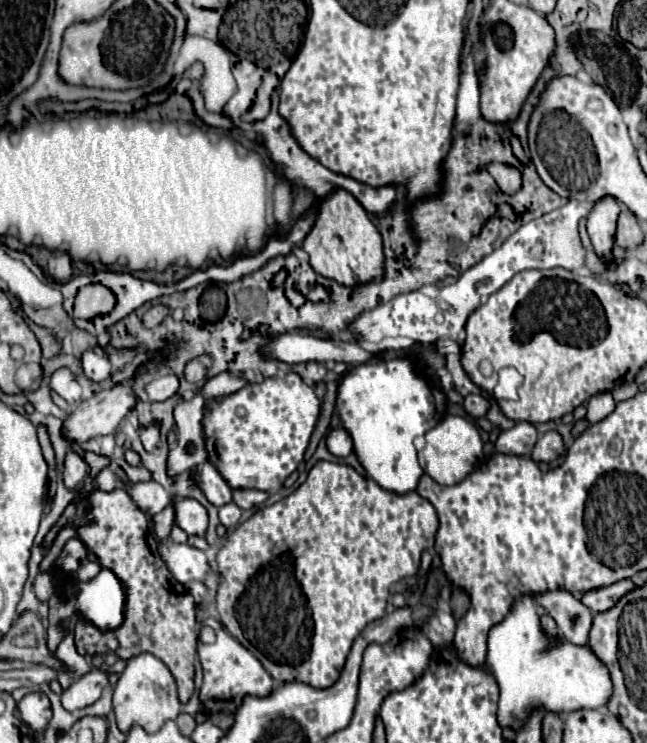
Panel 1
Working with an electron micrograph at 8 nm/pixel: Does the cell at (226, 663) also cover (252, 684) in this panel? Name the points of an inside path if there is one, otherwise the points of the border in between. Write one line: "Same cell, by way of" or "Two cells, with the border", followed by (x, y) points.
Same cell, by way of (238, 676)

